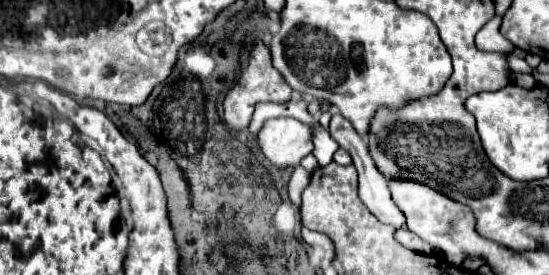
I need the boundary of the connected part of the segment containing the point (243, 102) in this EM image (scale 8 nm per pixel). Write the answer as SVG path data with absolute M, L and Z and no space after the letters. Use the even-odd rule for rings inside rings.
M250 38L248 40L248 52L250 52L250 64L246 68L242 68L240 78L236 80L236 84L228 90L222 108L222 122L230 128L230 130L244 130L250 124L254 106L258 102L286 102L292 96L292 88L286 84L286 80L282 78L282 74L278 74L278 70L272 66L272 56L268 46L260 40L260 38Z

